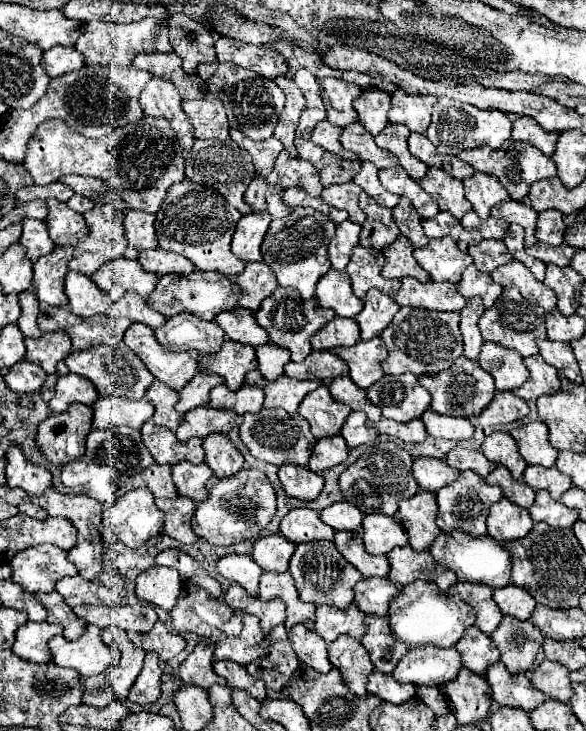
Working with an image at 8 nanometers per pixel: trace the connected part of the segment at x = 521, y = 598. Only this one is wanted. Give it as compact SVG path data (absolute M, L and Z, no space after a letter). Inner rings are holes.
M514 585L494 591L494 601L498 603L504 615L512 615L516 619L530 619L536 607L534 597L528 595L528 591L524 591L522 587L514 587Z

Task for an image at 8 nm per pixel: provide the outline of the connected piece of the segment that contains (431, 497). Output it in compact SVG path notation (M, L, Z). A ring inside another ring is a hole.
M420 491L412 499L400 503L398 519L408 533L408 545L414 551L428 551L434 539L442 533L436 525L438 503L434 493Z

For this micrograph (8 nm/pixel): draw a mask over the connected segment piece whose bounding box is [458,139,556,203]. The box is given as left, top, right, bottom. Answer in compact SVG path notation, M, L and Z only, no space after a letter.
M508 139L508 143L502 149L492 149L492 147L476 147L476 149L466 149L458 155L462 161L470 163L474 167L474 171L480 173L488 173L494 175L502 187L510 193L512 201L522 201L528 193L532 183L536 183L538 179L546 179L546 177L556 177L556 165L550 157L542 155L542 151L538 151L536 147L530 147L528 143L522 141L514 141Z

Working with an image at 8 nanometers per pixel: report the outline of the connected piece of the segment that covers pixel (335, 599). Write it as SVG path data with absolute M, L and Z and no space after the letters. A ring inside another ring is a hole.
M312 541L312 543L296 545L288 571L294 577L302 601L310 601L316 605L326 603L336 609L346 609L352 603L354 585L362 579L362 573L358 573L352 565L344 561L344 557L338 553L332 541Z

